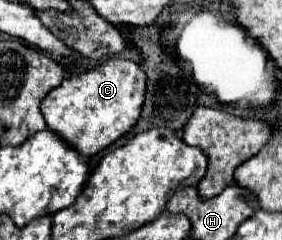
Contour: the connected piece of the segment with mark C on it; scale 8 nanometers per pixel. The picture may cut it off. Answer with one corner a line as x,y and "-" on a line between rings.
112,57
54,87
42,101
42,115
50,131
58,131
66,143
74,143
74,147
82,151
82,157
90,157
112,145
136,125
144,103
144,91
144,71
134,61

